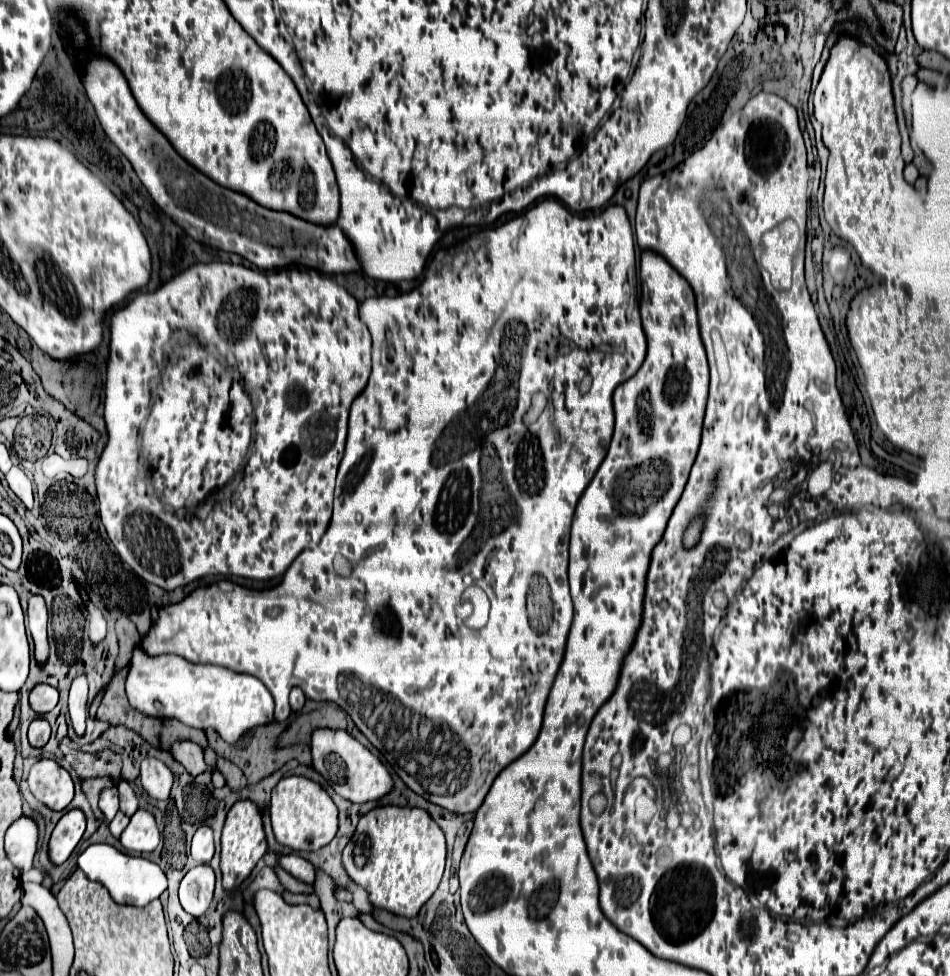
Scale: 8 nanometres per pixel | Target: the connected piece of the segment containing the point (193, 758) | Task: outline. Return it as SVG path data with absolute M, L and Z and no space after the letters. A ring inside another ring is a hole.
M182 741L182 743L174 743L172 745L172 755L176 761L180 761L186 771L190 775L200 775L204 773L208 767L204 763L204 749L192 741Z

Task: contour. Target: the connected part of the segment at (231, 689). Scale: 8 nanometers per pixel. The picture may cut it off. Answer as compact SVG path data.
M142 647L132 649L126 695L130 705L148 717L178 719L190 727L214 729L228 743L236 743L252 727L270 723L274 715L274 699L260 679L224 667L194 665L178 655L148 657Z

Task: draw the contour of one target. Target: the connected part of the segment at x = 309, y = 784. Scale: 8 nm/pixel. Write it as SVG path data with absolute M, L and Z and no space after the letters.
M292 775L278 781L278 785L272 789L270 817L276 841L290 849L318 851L320 847L328 845L338 831L338 809L334 801L318 783L306 777Z

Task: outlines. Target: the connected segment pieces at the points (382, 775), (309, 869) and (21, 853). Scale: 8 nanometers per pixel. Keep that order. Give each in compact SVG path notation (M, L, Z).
M314 729L312 741L312 767L330 783L330 787L352 803L374 801L386 795L392 789L392 777L388 769L380 763L376 755L372 755L360 741L356 741L344 729Z
M284 855L280 857L280 867L284 867L288 873L292 873L296 879L312 885L314 883L314 875L316 875L316 869L310 861L298 857L298 855Z
M28 815L18 817L14 821L14 825L8 827L8 831L6 831L4 849L6 849L8 859L20 871L32 869L34 855L38 849L38 823Z

